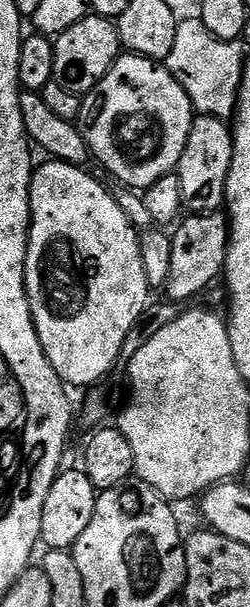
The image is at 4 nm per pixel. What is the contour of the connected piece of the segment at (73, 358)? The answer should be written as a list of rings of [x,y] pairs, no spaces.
[[[45,161],[36,168],[33,180],[29,186],[29,244],[27,245],[27,257],[25,258],[25,292],[29,298],[29,308],[33,314],[33,324],[37,330],[39,341],[43,345],[43,353],[47,353],[47,361],[55,369],[55,373],[61,378],[61,382],[73,387],[89,387],[97,383],[116,363],[121,359],[123,341],[127,341],[127,333],[139,321],[139,317],[151,302],[151,289],[147,285],[147,276],[143,274],[143,257],[141,256],[141,241],[139,232],[133,227],[133,223],[127,219],[127,213],[119,209],[115,201],[113,191],[105,188],[93,175],[88,175],[88,170],[74,167],[72,163],[60,161]]]

